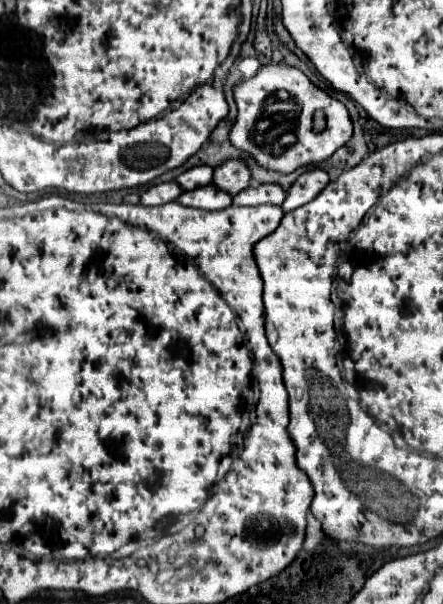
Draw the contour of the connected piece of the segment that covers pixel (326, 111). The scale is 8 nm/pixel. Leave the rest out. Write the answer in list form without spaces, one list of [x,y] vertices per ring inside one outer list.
[[[279,62],[263,64],[253,78],[243,80],[233,88],[233,96],[239,114],[229,132],[229,142],[251,154],[265,170],[291,174],[299,166],[321,164],[353,136],[347,108],[327,92],[313,86],[295,66]]]

